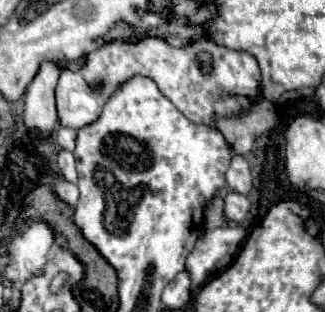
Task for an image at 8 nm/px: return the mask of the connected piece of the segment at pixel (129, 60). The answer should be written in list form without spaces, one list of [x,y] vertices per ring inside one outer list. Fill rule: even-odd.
[[[145,37],[137,43],[129,41],[113,41],[93,51],[87,57],[87,63],[77,71],[61,71],[57,83],[57,113],[59,123],[63,127],[81,129],[93,123],[109,95],[115,89],[131,79],[133,75],[151,77],[161,93],[191,121],[213,125],[213,121],[221,115],[231,115],[247,109],[259,97],[259,65],[245,51],[231,51],[215,45],[213,41],[191,43],[185,49],[175,49],[163,39]],[[199,53],[211,53],[211,73],[203,73],[199,67]]]

